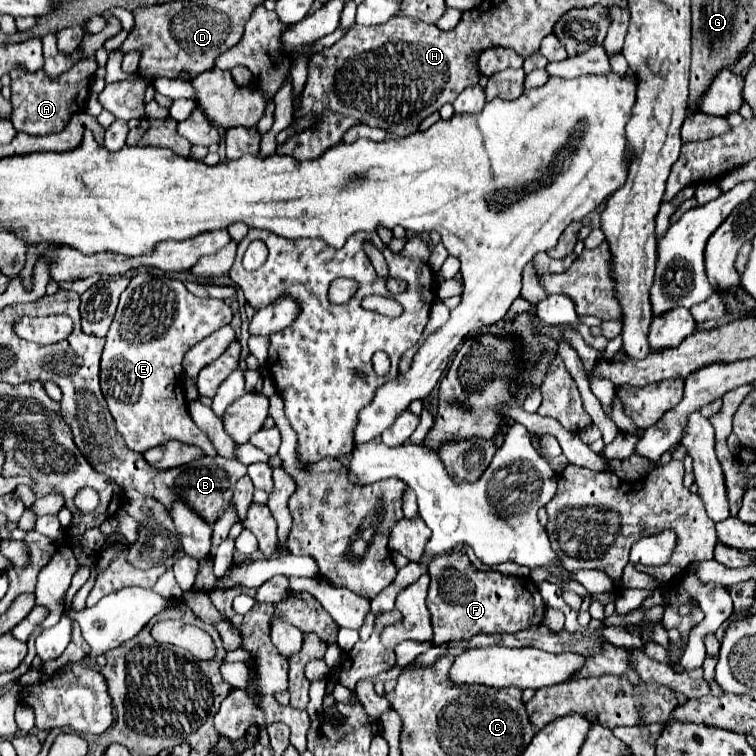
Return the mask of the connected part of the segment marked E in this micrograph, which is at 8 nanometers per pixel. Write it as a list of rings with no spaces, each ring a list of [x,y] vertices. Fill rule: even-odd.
[[[145,270],[131,278],[131,284],[121,294],[101,356],[101,390],[129,450],[145,452],[169,440],[179,440],[203,448],[207,456],[217,454],[207,434],[197,428],[187,412],[181,360],[199,340],[229,324],[231,316],[227,302],[197,298],[181,280],[153,276]],[[145,320],[153,322],[149,332],[155,332],[155,338],[151,340],[145,336],[147,328],[139,326]]]

